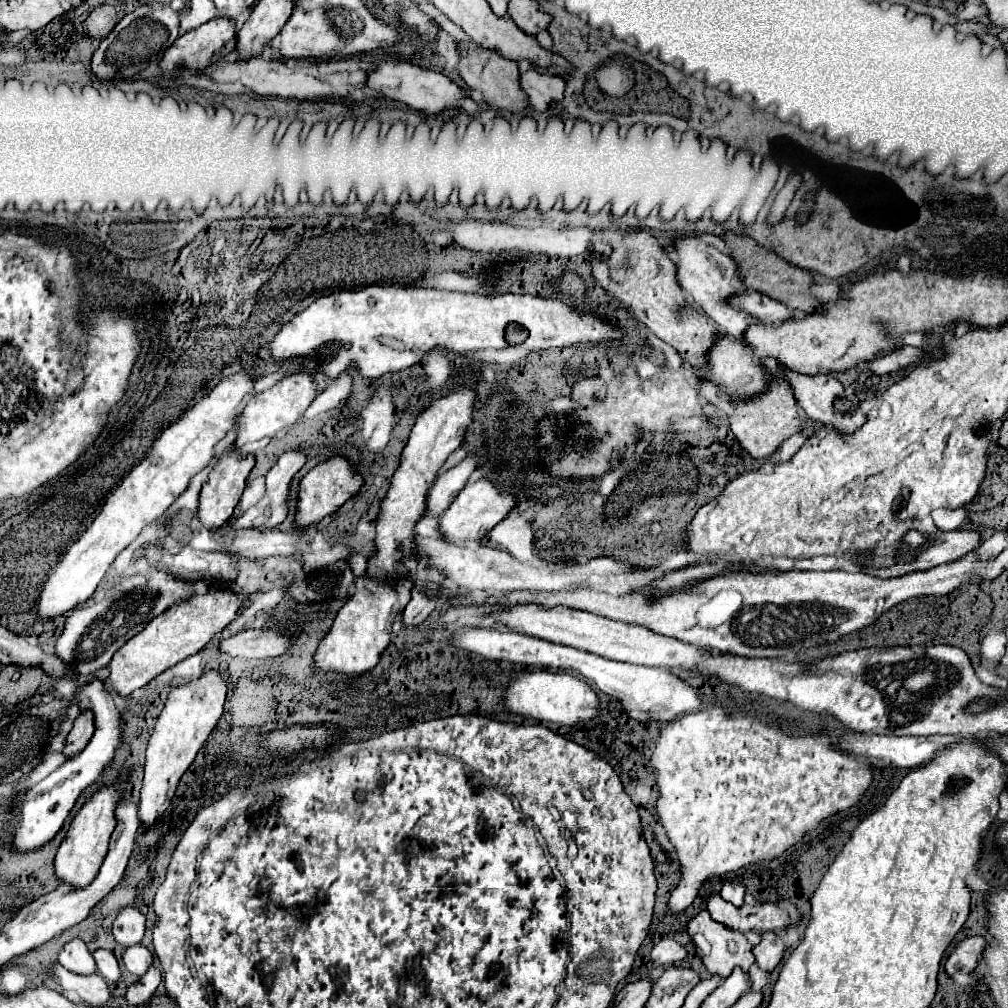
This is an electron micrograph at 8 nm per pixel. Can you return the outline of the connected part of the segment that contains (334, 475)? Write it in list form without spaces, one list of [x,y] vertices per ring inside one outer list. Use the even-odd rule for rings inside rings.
[[[335,457],[329,459],[321,465],[317,465],[315,469],[311,469],[303,479],[301,479],[301,489],[299,489],[299,505],[297,505],[297,525],[307,529],[309,525],[321,521],[323,517],[331,515],[333,511],[337,511],[349,497],[353,497],[359,487],[361,487],[363,479],[355,473],[355,469],[349,465],[347,459]]]

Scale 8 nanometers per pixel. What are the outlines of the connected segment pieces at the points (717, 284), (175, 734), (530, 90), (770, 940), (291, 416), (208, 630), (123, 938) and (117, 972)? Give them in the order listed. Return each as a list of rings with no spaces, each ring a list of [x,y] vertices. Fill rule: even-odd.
[[[677,237],[673,239],[673,245],[669,245],[669,249],[671,249],[671,255],[675,255],[677,259],[675,261],[677,281],[681,281],[681,287],[685,289],[685,293],[691,295],[693,301],[703,309],[703,313],[707,313],[715,323],[719,323],[723,331],[727,331],[731,337],[741,339],[745,329],[751,323],[757,323],[757,319],[741,311],[735,311],[725,303],[725,297],[731,297],[733,293],[737,293],[737,289],[731,285],[731,279],[739,275],[733,259],[729,259],[727,255],[723,255],[721,251],[703,243],[697,237]]]
[[[209,671],[201,679],[193,679],[187,685],[171,689],[147,745],[145,777],[143,777],[141,807],[139,807],[139,819],[143,827],[151,827],[171,805],[181,775],[193,763],[199,747],[213,731],[213,727],[217,725],[223,713],[225,695],[227,695],[227,683],[221,679],[217,671]]]
[[[535,69],[521,75],[521,87],[529,95],[529,105],[535,111],[545,111],[553,101],[563,99],[565,81],[553,75],[539,75]]]
[[[765,933],[763,941],[753,947],[755,963],[761,971],[773,971],[781,963],[783,953],[785,953],[783,941],[777,939],[773,933]]]
[[[297,371],[289,377],[283,377],[279,383],[261,391],[259,395],[253,395],[249,399],[249,405],[245,405],[243,413],[237,417],[237,425],[233,427],[235,449],[241,449],[245,443],[273,437],[283,427],[293,425],[299,419],[299,415],[309,407],[309,403],[315,399],[315,395],[317,395],[317,391],[313,385],[313,375],[309,371]]]
[[[211,587],[211,593],[207,595],[195,595],[191,601],[169,607],[113,655],[107,665],[109,677],[103,679],[103,685],[109,689],[109,693],[129,697],[135,689],[141,689],[169,667],[203,649],[215,633],[223,631],[223,627],[227,627],[235,619],[239,607],[241,601],[237,599],[237,595],[219,591],[215,587]]]
[[[133,907],[119,911],[119,915],[113,923],[113,935],[121,947],[139,945],[145,935],[145,915],[141,915]]]
[[[97,949],[93,953],[93,957],[95,957],[95,963],[97,963],[97,973],[105,981],[109,981],[109,983],[119,983],[121,981],[121,965],[111,951]]]

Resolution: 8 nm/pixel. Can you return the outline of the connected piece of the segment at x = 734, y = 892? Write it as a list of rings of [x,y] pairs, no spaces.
[[[725,881],[723,887],[721,887],[721,891],[719,891],[719,895],[725,901],[733,903],[735,907],[741,907],[743,905],[743,893],[745,893],[745,889],[739,883],[733,883],[733,881]]]

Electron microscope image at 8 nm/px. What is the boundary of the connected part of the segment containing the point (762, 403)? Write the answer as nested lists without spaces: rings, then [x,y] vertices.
[[[773,373],[773,379],[765,395],[751,401],[737,401],[735,409],[737,411],[729,417],[731,431],[735,433],[739,443],[749,451],[749,455],[757,459],[765,459],[773,455],[779,449],[779,445],[785,441],[785,437],[799,433],[803,425],[801,415],[793,413],[797,411],[797,399],[793,397],[791,385],[783,377],[777,377],[777,373]]]

